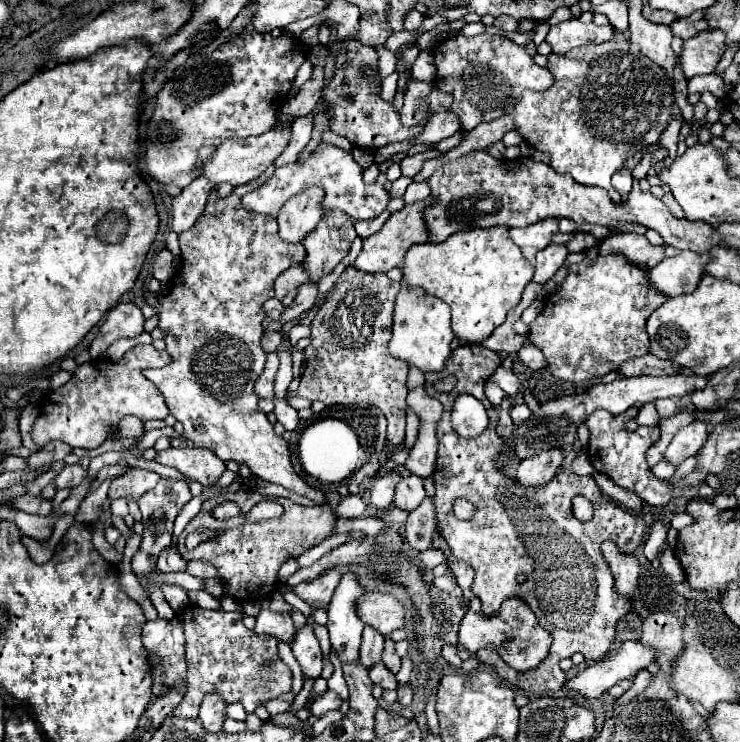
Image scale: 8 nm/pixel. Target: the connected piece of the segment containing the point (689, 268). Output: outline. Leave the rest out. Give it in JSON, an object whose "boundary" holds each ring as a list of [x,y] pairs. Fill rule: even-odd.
{"boundary":[[[683,250],[651,268],[651,284],[665,296],[689,294],[697,288],[705,274],[703,266],[707,266],[707,254]]]}

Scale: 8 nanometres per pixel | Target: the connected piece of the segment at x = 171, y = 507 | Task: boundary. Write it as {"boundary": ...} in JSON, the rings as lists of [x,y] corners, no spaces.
{"boundary":[[[161,478],[157,482],[157,486],[153,490],[149,490],[147,494],[143,494],[143,498],[139,498],[139,510],[143,516],[143,542],[141,548],[137,550],[137,554],[133,556],[133,572],[137,576],[145,576],[147,572],[151,572],[151,568],[155,566],[155,560],[159,556],[161,550],[165,550],[167,546],[171,546],[171,534],[173,534],[173,520],[175,516],[181,512],[181,508],[191,500],[191,492],[189,492],[189,484],[185,480],[173,480],[173,478]]]}

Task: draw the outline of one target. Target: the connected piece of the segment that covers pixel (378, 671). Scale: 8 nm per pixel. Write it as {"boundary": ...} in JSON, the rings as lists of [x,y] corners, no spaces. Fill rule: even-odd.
{"boundary":[[[381,662],[381,664],[375,664],[375,666],[369,670],[369,678],[373,680],[373,684],[381,686],[383,690],[397,690],[397,688],[399,688],[395,676],[383,666],[383,662]]]}

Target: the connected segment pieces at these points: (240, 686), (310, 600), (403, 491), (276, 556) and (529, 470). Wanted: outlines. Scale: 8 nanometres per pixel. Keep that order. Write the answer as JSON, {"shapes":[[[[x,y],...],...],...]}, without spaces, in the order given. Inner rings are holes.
{"shapes":[[[[187,606],[179,618],[185,628],[185,660],[187,660],[187,692],[173,710],[179,718],[193,719],[199,714],[199,704],[207,692],[221,694],[227,702],[245,702],[245,710],[253,712],[259,704],[291,692],[291,668],[279,658],[277,640],[259,636],[243,626],[241,612],[203,610]],[[265,662],[271,662],[265,666]]],[[[329,570],[327,574],[321,574],[319,578],[299,584],[296,587],[286,586],[291,589],[301,600],[305,600],[311,608],[315,610],[327,610],[329,602],[331,602],[331,594],[335,592],[337,584],[339,584],[339,570]]],[[[411,474],[409,478],[403,478],[393,496],[393,504],[405,512],[413,512],[421,502],[425,500],[425,490],[423,490],[423,478]]],[[[243,490],[243,492],[235,492],[235,494],[223,494],[217,498],[211,498],[207,502],[203,502],[201,512],[187,524],[187,528],[183,530],[183,534],[177,540],[177,550],[181,552],[181,556],[186,561],[205,560],[211,562],[217,570],[219,576],[225,584],[225,592],[227,596],[235,598],[235,600],[247,600],[247,598],[263,598],[267,594],[271,594],[275,590],[277,584],[277,576],[279,576],[279,568],[283,562],[287,562],[289,558],[299,558],[305,550],[321,544],[325,538],[329,538],[335,530],[335,514],[333,508],[329,504],[321,504],[321,506],[301,506],[295,504],[289,498],[277,498],[277,502],[283,504],[285,512],[281,514],[281,518],[267,520],[267,522],[243,522],[243,514],[247,514],[255,504],[265,500],[261,494],[253,492],[253,490]],[[223,502],[235,502],[241,508],[241,514],[229,520],[217,520],[213,518],[213,508],[223,504]],[[199,526],[207,526],[211,530],[221,532],[217,538],[199,544],[193,551],[185,548],[185,538],[189,532],[197,530]]],[[[547,450],[535,458],[523,460],[515,472],[515,480],[521,486],[543,486],[555,478],[557,470],[563,466],[561,450]]]]}

